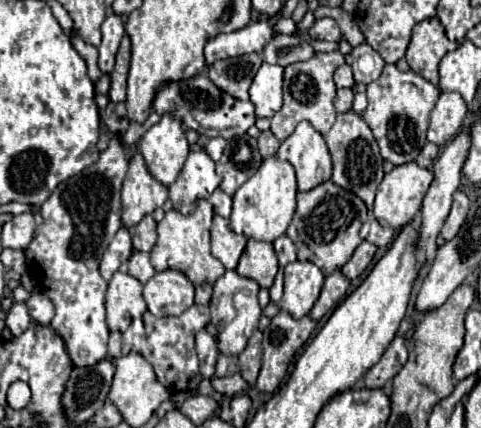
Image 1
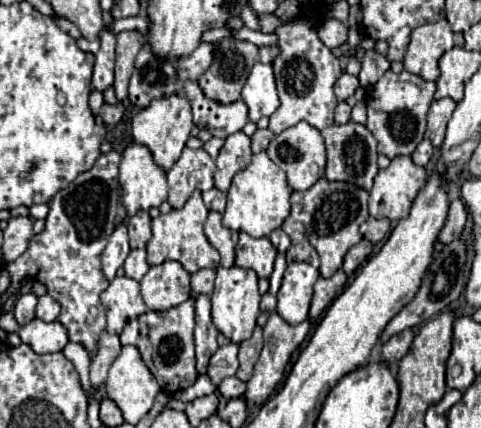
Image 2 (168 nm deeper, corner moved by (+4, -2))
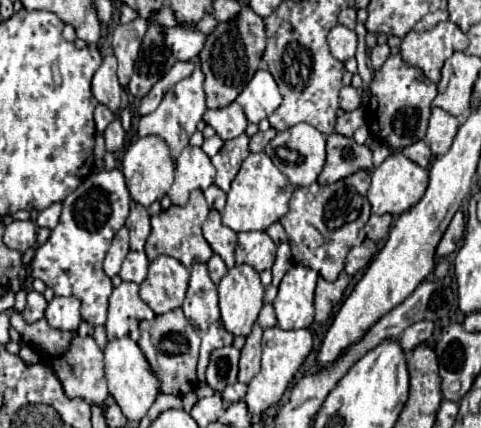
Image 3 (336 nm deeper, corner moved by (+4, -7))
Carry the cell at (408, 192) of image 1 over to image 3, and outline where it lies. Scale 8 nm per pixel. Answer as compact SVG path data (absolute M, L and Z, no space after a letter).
M392 153L380 167L372 171L372 185L368 189L368 201L374 215L390 213L394 217L416 205L428 187L428 171L418 167L414 161L406 159L402 153Z

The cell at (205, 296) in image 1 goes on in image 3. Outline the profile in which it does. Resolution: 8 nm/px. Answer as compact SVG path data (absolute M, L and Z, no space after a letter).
M212 255L212 259L208 261L208 271L210 271L210 279L214 283L220 283L220 279L226 275L228 267L226 267L226 263L222 263L222 259L218 255Z

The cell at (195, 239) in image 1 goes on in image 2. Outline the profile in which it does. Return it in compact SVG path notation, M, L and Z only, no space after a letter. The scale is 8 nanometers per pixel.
M194 190L194 194L184 204L184 208L172 210L168 214L160 214L158 218L154 218L152 220L152 238L148 242L148 262L152 266L156 266L166 260L176 260L184 266L184 270L188 274L194 274L202 268L210 268L210 270L218 268L220 266L218 250L214 250L214 246L210 246L208 238L204 234L206 218L208 218L208 208L202 202L200 190Z

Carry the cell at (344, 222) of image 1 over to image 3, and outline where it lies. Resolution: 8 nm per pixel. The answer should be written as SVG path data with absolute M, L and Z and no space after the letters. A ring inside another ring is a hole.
M358 171L340 179L330 187L300 187L290 201L290 213L280 221L288 233L292 257L296 263L310 267L326 281L334 281L343 271L348 252L364 241L364 225L370 217L370 203L366 191L370 187L370 171ZM328 195L328 197L326 197ZM324 235L324 237L322 237Z

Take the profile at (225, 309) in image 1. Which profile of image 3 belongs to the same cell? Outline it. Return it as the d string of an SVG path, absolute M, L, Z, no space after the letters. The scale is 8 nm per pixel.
M250 265L232 267L222 277L218 293L226 331L248 337L264 303L264 285L260 283L258 271Z

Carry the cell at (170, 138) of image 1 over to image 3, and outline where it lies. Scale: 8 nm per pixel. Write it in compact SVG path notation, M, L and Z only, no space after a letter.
M198 55L190 59L190 63L194 65L194 73L182 81L178 81L162 99L162 103L158 105L158 109L150 115L144 115L140 119L140 125L138 125L138 135L144 137L144 135L158 135L162 137L168 147L172 149L172 157L176 159L180 155L180 151L188 145L190 141L190 135L196 131L196 125L198 121L202 119L204 111L206 111L206 93L204 93L204 75L202 75L202 69L200 69L200 59Z

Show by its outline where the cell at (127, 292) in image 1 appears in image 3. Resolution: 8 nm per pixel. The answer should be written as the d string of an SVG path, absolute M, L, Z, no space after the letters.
M122 281L122 285L118 285L110 295L106 335L108 339L130 335L132 323L142 319L154 319L154 317L156 317L154 311L140 299L138 285Z

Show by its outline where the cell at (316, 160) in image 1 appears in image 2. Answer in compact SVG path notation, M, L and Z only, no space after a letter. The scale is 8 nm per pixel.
M298 122L296 126L292 126L292 128L284 130L282 134L278 134L270 142L266 152L268 152L270 160L286 172L288 184L290 184L292 190L308 190L310 186L314 186L314 182L318 182L324 176L324 166L326 166L324 138L308 122Z

